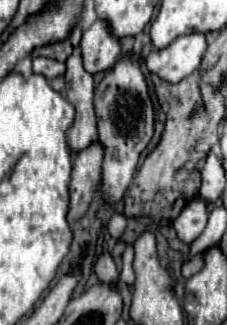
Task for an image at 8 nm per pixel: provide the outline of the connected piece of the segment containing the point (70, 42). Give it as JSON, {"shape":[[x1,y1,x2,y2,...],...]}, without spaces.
{"shape":[[76,25,70,33,68,39,64,41,58,41,58,43,52,43,52,45,46,45,46,47,40,47,36,49,32,55,34,57,50,57,50,59,56,59,56,61,66,61,78,47,80,47,80,37,82,37,82,31,80,31,80,25]]}

